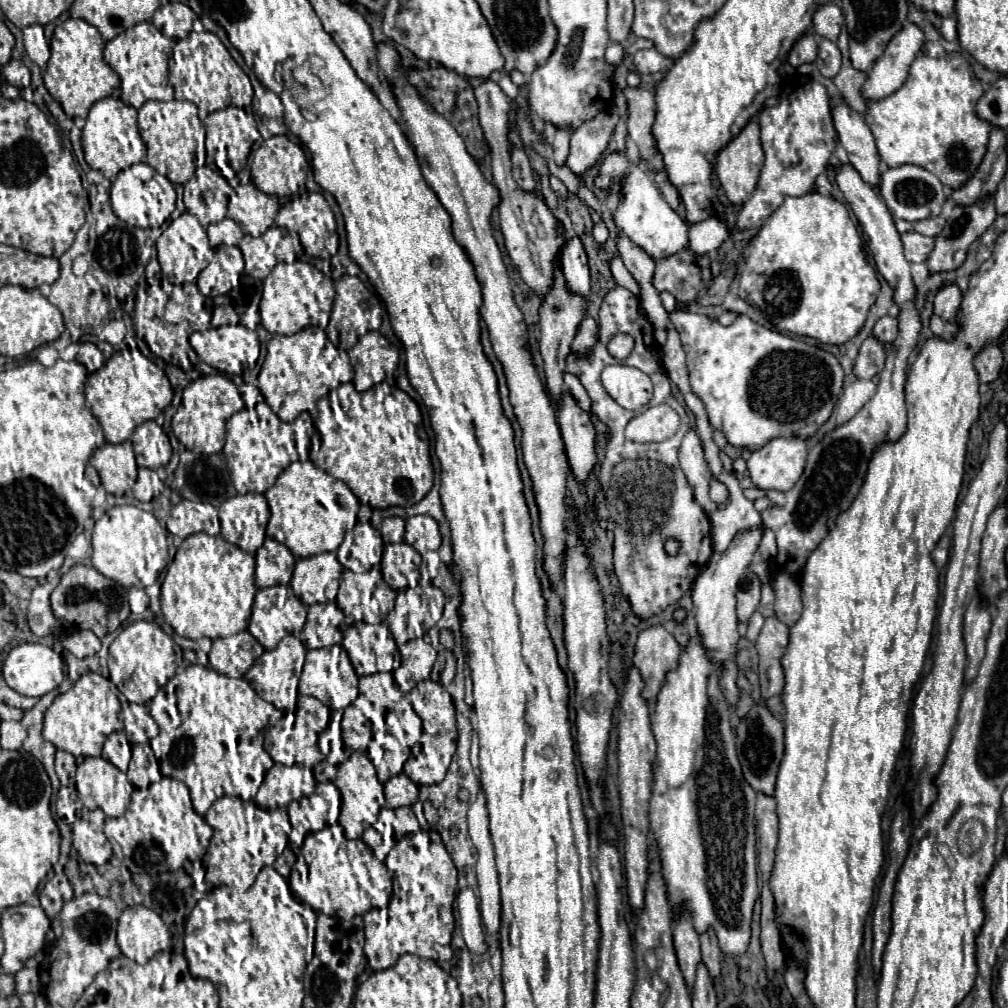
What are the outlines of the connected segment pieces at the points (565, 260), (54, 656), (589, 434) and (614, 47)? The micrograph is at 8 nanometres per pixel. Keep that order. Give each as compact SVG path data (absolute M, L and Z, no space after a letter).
M578 235L566 241L562 249L562 269L566 277L566 285L584 295L588 299L590 295L590 273L588 273L588 257L584 251L584 245Z
M24 643L14 647L2 667L10 689L26 697L42 697L64 679L62 657L46 645Z
M564 389L564 405L560 405L558 425L566 445L568 463L578 481L586 481L590 469L596 463L594 453L594 425L590 413L578 407L576 399L568 389Z
M610 43L610 45L606 47L606 61L608 61L608 65L612 65L614 69L622 63L622 57L624 57L624 49L622 49L618 43Z

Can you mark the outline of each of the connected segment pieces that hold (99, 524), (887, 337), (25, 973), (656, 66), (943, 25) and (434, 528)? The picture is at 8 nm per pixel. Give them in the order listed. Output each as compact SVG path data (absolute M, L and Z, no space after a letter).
M114 505L96 521L92 531L92 549L94 549L92 565L104 577L114 581L112 589L132 588L128 593L128 601L132 609L128 621L142 619L142 613L148 609L150 603L148 595L142 589L152 585L168 563L166 529L158 523L158 519L152 513L144 509L138 509L134 505Z
M884 315L874 325L874 337L882 343L892 343L898 337L898 317L896 315Z
M20 969L16 973L16 991L22 993L38 993L40 991L40 975L38 969Z
M642 49L634 55L634 65L638 67L638 73L658 73L668 71L672 67L672 59L664 57L656 49Z
M948 15L948 17L938 17L940 19L940 35L946 39L946 41L956 41L956 17L954 15Z
M414 515L406 519L406 535L404 541L412 545L418 553L426 553L430 549L438 549L442 543L438 523L428 515Z

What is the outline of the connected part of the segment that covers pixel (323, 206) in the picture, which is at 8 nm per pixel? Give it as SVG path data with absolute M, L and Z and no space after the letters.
M306 193L306 195L300 195L300 197L288 201L278 211L274 223L278 227L288 229L288 231L296 231L298 237L300 237L300 243L302 243L305 254L309 257L330 259L338 251L339 240L336 233L335 216L331 208L328 207L326 199L320 193Z

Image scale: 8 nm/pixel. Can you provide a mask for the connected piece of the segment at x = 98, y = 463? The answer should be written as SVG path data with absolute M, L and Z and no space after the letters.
M130 441L118 445L106 443L98 447L90 463L96 467L102 487L112 495L124 495L136 482L138 466Z

